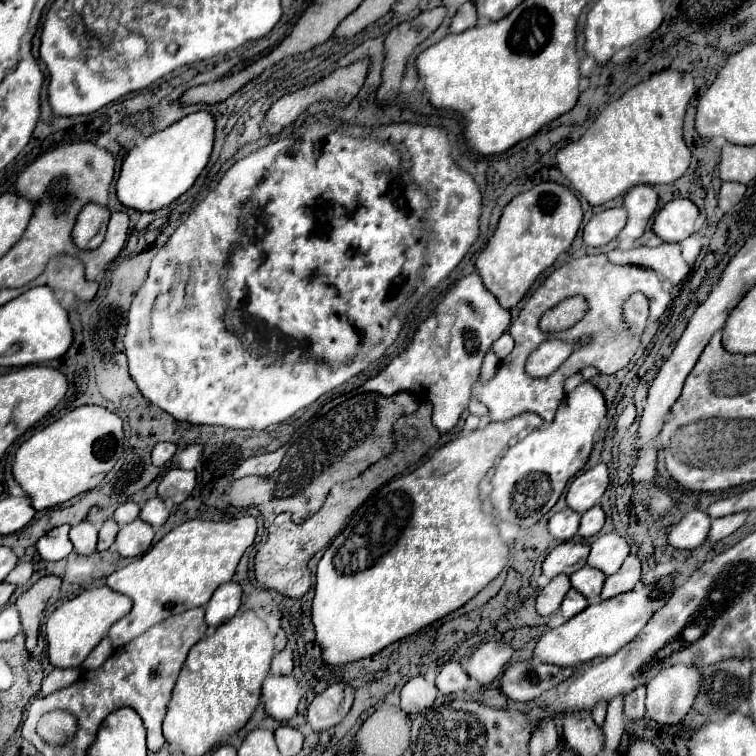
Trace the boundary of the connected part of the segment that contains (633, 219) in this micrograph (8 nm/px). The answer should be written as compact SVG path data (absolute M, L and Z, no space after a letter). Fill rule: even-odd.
M645 184L631 188L625 196L625 210L627 210L627 224L619 232L617 240L623 240L627 236L643 236L649 218L657 210L655 190Z

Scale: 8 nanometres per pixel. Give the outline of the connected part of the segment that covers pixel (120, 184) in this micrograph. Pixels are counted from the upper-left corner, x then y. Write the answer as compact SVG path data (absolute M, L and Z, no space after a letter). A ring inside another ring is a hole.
M195 112L187 114L169 128L151 134L141 146L135 146L123 160L115 186L117 200L125 208L133 208L139 212L157 212L175 202L193 186L201 170L205 168L213 148L213 132L213 116L209 112Z

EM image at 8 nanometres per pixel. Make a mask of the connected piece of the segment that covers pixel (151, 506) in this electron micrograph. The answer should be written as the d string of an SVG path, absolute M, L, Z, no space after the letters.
M155 496L155 498L147 500L147 504L143 506L143 510L141 510L141 516L139 516L139 518L141 518L141 520L145 520L147 524L151 524L153 528L159 528L159 526L163 526L163 524L165 524L167 516L169 516L169 510L167 510L165 502L163 502L163 500L159 500L159 498Z

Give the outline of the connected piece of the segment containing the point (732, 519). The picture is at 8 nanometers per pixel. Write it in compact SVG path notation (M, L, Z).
M737 512L737 514L731 514L731 516L723 516L723 518L717 518L713 520L711 524L711 534L709 534L709 540L711 542L719 542L721 538L733 534L737 528L741 528L747 520L747 512Z

